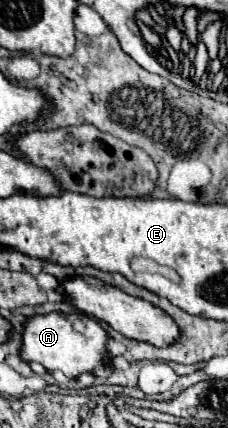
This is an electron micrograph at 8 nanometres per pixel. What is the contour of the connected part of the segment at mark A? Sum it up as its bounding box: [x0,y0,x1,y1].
[20,314,110,378]

